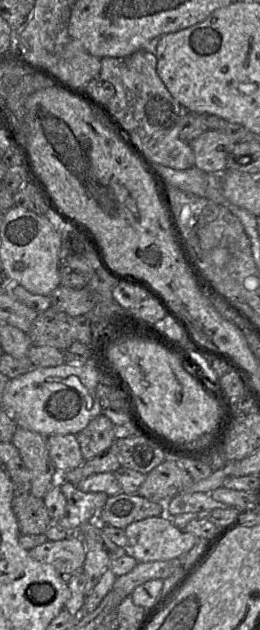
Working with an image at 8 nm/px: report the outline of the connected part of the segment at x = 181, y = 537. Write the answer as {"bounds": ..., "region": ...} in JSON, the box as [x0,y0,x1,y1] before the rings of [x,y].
{"bounds":[124,514,200,562],"region":[[[166,514],[133,522],[124,531],[129,541],[128,548],[124,548],[126,554],[131,554],[138,562],[182,557],[200,540],[178,529]]]}

